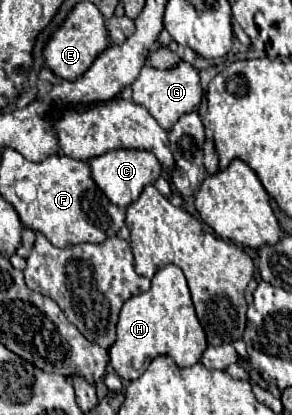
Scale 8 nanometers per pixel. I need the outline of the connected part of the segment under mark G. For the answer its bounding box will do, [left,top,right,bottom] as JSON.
[132,62,202,130]

